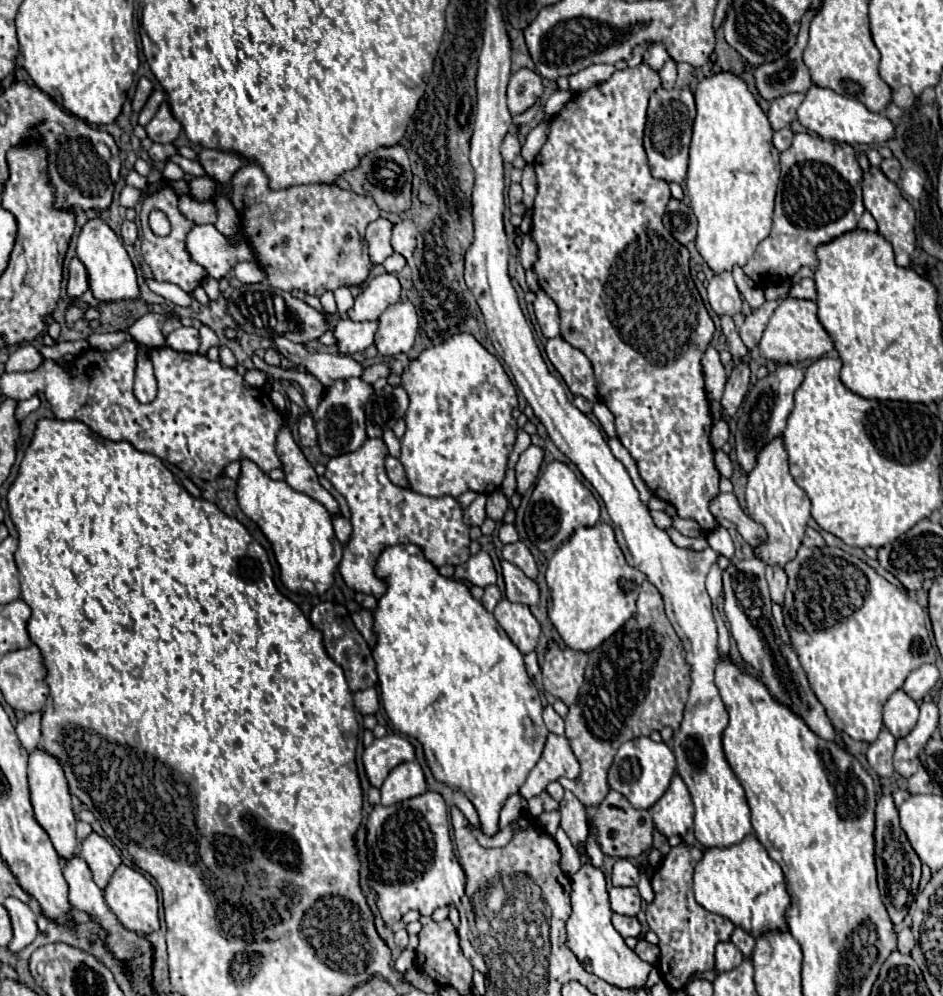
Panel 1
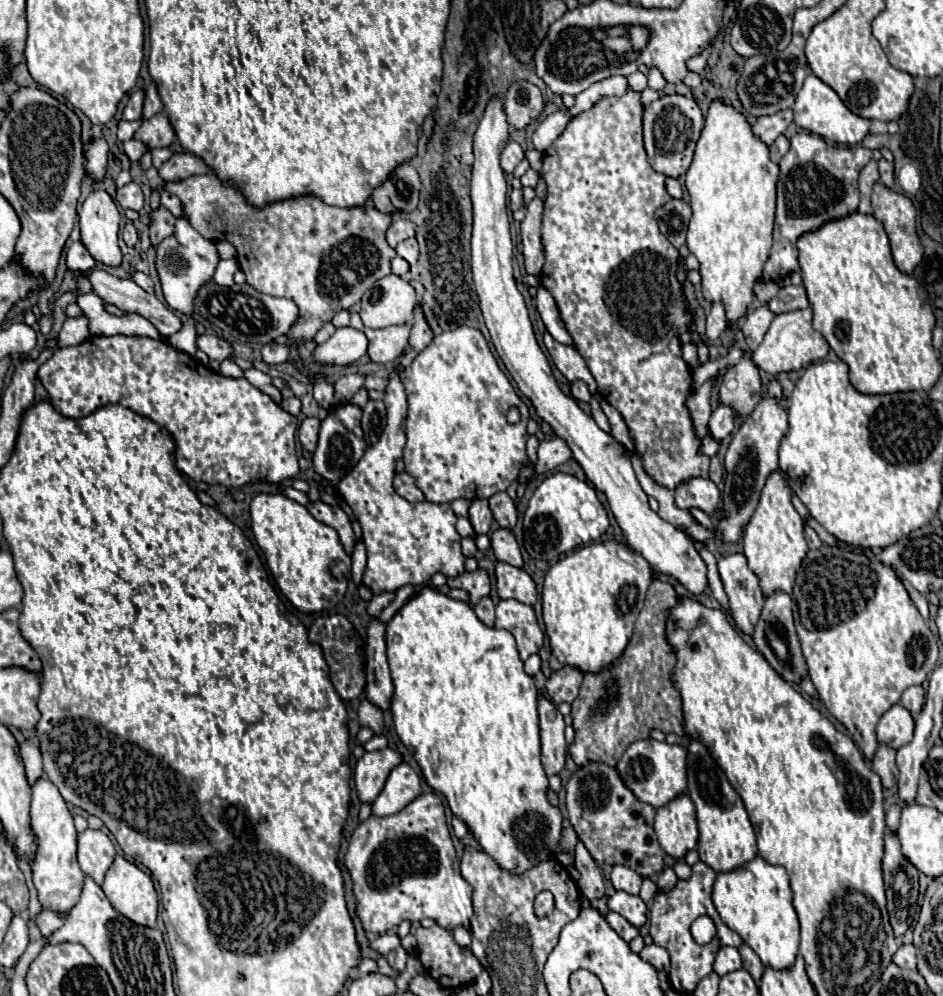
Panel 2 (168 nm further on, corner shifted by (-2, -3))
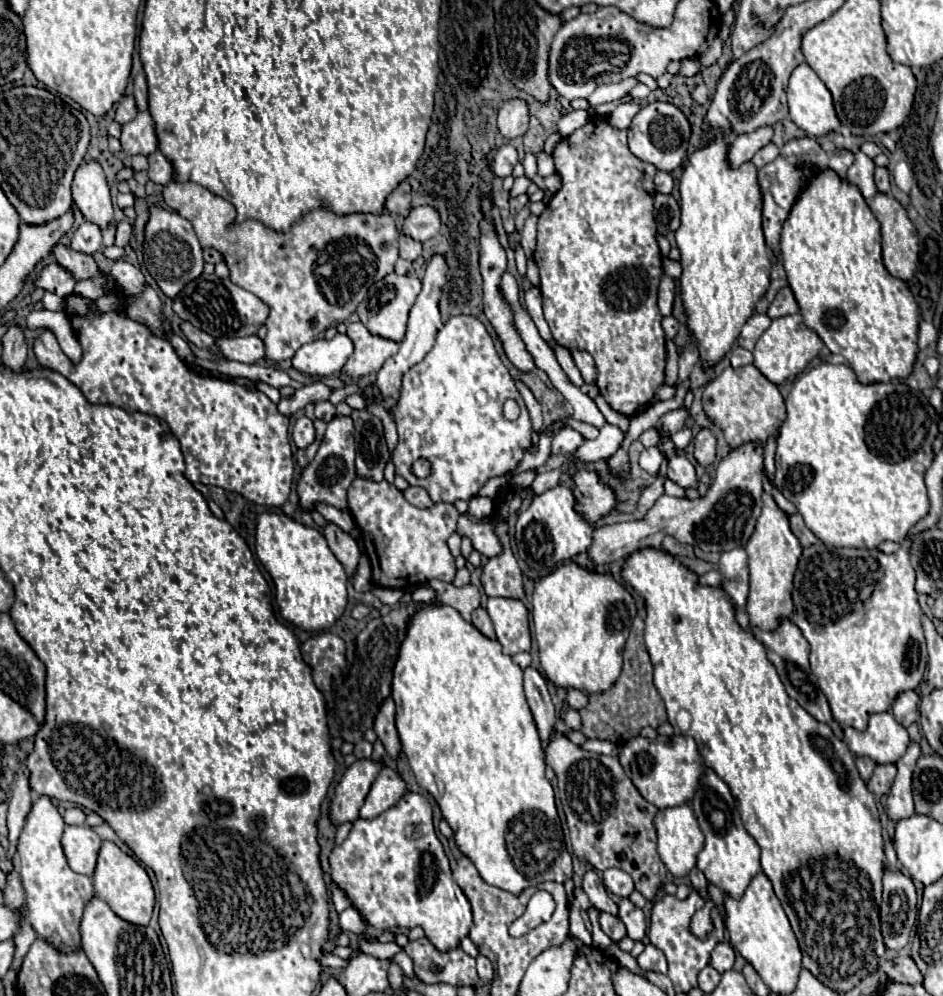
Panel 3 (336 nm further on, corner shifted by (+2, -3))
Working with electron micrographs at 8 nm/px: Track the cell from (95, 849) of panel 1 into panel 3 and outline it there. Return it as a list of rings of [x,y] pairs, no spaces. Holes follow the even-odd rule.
[[[66,825],[62,833],[62,849],[72,871],[92,877],[96,869],[96,855],[102,839],[88,825]]]

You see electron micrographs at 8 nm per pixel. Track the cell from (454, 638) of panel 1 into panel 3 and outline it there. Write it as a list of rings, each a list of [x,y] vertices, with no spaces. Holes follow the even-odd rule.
[[[426,605],[424,609],[420,609],[410,619],[408,635],[406,635],[402,647],[400,647],[400,659],[396,661],[396,667],[394,667],[392,699],[396,703],[396,727],[398,727],[402,751],[404,751],[404,755],[406,755],[406,759],[408,759],[412,771],[414,771],[416,783],[436,799],[436,803],[442,811],[442,817],[452,827],[454,841],[456,841],[458,849],[462,851],[462,855],[466,855],[474,863],[480,877],[488,885],[494,885],[494,887],[498,887],[502,891],[508,891],[512,895],[520,895],[526,887],[538,885],[538,883],[544,883],[544,881],[564,883],[566,879],[572,879],[572,875],[574,875],[572,857],[570,857],[570,853],[566,851],[566,845],[564,845],[562,823],[560,823],[560,817],[556,813],[552,785],[544,775],[544,769],[546,769],[544,749],[542,749],[542,743],[540,743],[538,729],[536,729],[536,723],[532,719],[530,707],[528,707],[526,697],[524,697],[522,669],[510,657],[506,657],[502,653],[500,643],[484,639],[484,635],[480,635],[480,631],[476,631],[476,627],[472,627],[472,623],[460,619],[460,615],[456,615],[456,611],[452,611],[452,607]]]

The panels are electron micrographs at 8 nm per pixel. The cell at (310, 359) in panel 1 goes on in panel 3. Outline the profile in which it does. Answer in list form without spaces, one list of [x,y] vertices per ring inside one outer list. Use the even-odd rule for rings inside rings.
[[[318,401],[316,403],[316,419],[322,419],[328,423],[334,417],[336,417],[336,407],[330,401]]]

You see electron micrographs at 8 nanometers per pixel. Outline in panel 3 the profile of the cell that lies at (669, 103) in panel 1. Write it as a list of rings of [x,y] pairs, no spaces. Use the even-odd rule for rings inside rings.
[[[654,101],[640,109],[640,113],[632,119],[632,125],[628,127],[628,147],[630,151],[642,159],[652,163],[656,169],[672,173],[676,167],[682,165],[686,157],[686,147],[690,139],[690,123],[684,117],[680,109],[676,109],[672,103],[660,103]]]

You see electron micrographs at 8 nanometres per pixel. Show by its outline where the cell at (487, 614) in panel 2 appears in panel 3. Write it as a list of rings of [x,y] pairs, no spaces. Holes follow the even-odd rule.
[[[478,607],[478,609],[472,613],[472,621],[470,621],[470,623],[472,623],[484,637],[488,637],[488,639],[496,639],[496,635],[494,635],[494,627],[492,627],[492,621],[490,621],[486,609]]]

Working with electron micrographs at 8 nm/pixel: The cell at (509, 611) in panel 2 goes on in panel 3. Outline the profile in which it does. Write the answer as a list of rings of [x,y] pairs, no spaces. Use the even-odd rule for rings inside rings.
[[[488,599],[486,611],[506,655],[530,651],[528,609],[520,599]]]

